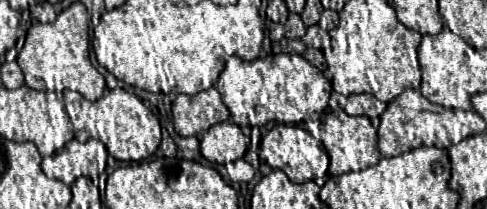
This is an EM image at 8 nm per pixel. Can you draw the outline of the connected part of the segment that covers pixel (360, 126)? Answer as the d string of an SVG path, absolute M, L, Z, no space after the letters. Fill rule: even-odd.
M344 110L338 112L325 111L305 118L298 126L310 132L316 140L320 140L328 156L330 156L330 176L340 176L346 172L362 170L374 166L380 160L378 152L378 136L368 116L348 116Z

